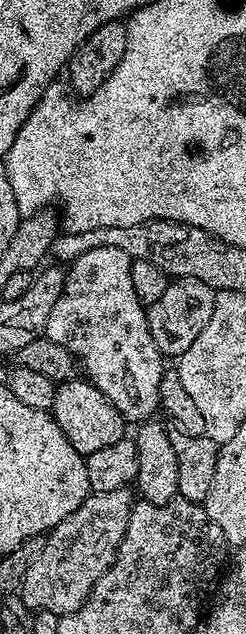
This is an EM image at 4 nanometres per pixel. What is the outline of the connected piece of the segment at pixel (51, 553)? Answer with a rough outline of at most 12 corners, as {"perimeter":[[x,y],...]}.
{"perimeter":[[133,491],[89,493],[18,597],[63,616],[116,561]]}

